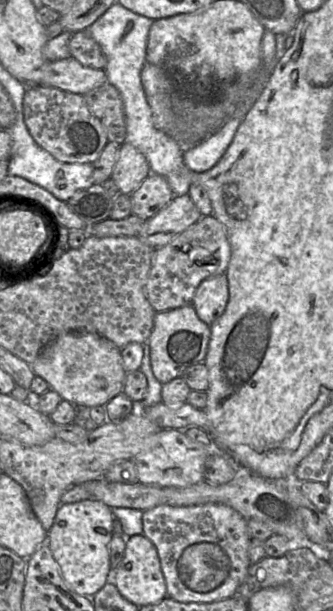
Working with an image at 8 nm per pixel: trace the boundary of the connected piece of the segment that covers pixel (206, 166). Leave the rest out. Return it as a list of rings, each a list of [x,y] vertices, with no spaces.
[[[237,111],[215,133],[184,151],[184,163],[194,173],[208,171],[223,156],[248,111]]]

